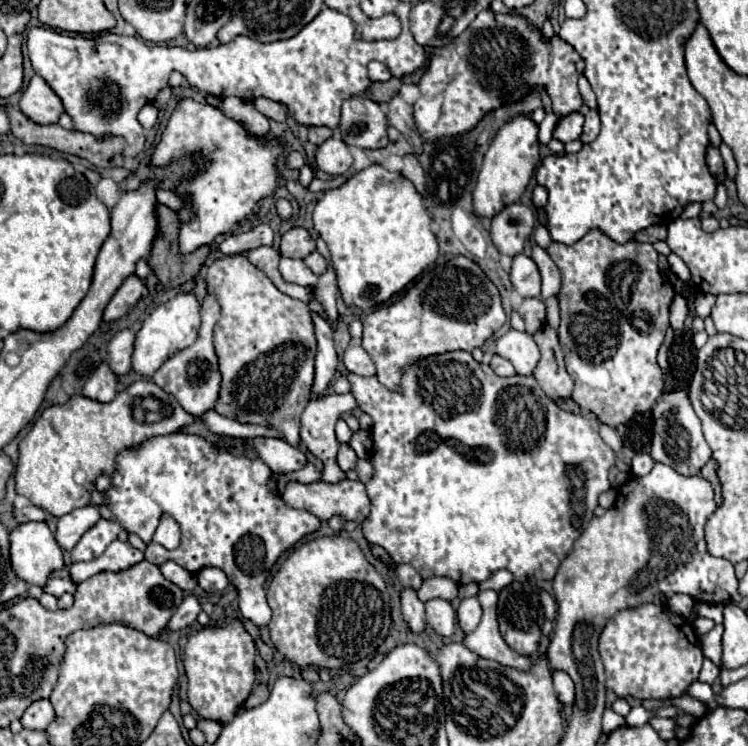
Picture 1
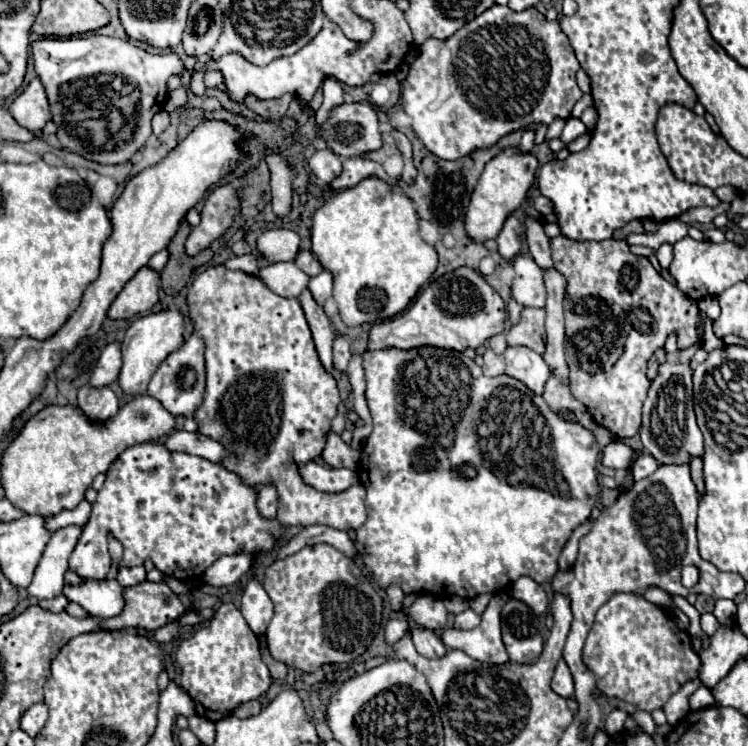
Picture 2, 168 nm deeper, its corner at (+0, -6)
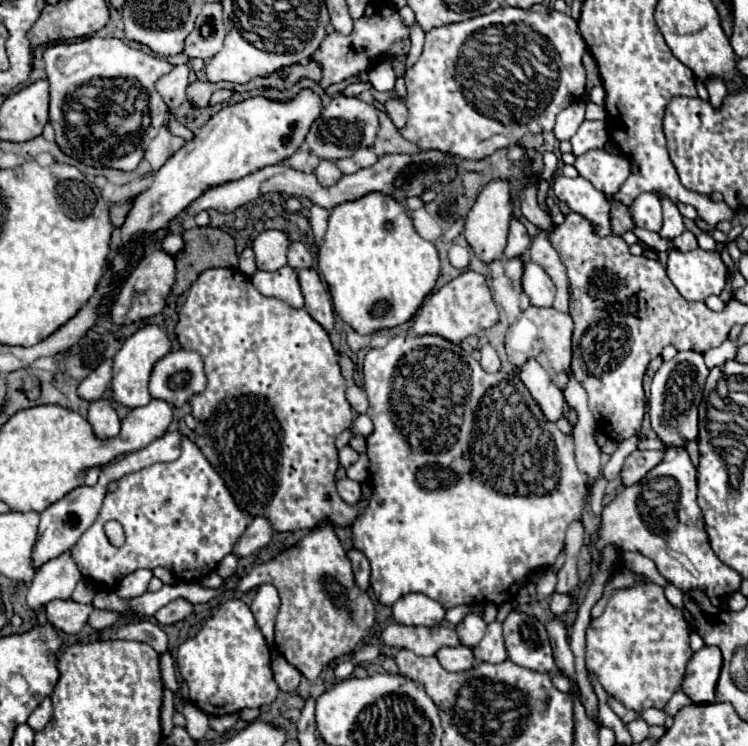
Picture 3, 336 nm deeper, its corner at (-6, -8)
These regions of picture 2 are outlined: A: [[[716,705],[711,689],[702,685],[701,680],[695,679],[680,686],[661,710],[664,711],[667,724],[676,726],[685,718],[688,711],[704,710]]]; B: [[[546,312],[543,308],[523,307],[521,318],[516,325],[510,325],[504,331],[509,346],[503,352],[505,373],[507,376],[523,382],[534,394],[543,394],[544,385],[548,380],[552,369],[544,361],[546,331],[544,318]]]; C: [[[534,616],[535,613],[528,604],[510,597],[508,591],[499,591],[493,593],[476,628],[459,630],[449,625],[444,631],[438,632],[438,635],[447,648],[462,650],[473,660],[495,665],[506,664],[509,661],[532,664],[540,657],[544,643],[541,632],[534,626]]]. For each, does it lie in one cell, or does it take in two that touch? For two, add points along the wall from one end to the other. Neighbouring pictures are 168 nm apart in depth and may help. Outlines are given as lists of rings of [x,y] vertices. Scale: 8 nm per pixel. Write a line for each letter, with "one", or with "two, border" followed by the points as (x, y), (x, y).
A: two, border (703, 685), (700, 685), (688, 698), (691, 710)
B: two, border (509, 345), (524, 345), (542, 355)
C: two, border (509, 596), (500, 611), (501, 640), (509, 660)

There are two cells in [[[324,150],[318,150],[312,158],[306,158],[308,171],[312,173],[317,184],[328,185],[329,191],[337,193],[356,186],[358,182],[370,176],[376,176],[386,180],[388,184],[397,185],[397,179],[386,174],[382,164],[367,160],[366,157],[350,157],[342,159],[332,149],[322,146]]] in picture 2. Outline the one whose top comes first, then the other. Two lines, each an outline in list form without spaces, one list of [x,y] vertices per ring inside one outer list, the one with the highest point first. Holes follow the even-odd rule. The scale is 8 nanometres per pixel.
[[[322,146],[324,150],[318,150],[312,158],[306,158],[306,166],[308,171],[312,173],[317,184],[328,185],[340,176],[343,170],[343,159],[338,154],[333,153],[332,149],[327,146]]]
[[[350,157],[343,159],[343,170],[340,176],[334,179],[331,184],[328,184],[329,191],[337,193],[341,190],[347,190],[356,186],[358,182],[370,176],[376,176],[386,180],[388,184],[397,185],[397,179],[394,179],[390,174],[386,174],[382,164],[367,160],[366,157]]]

